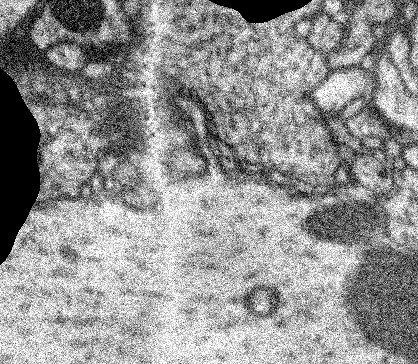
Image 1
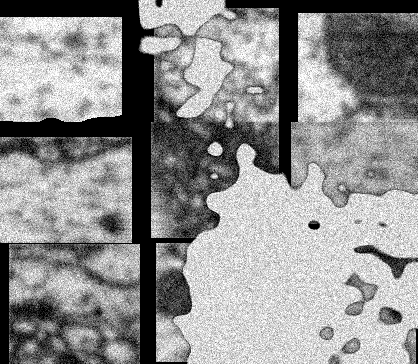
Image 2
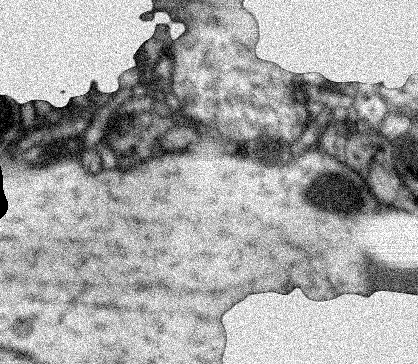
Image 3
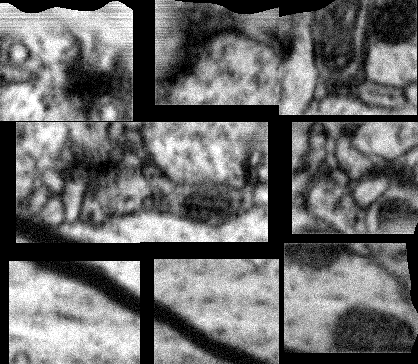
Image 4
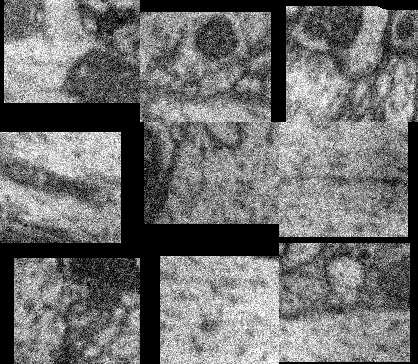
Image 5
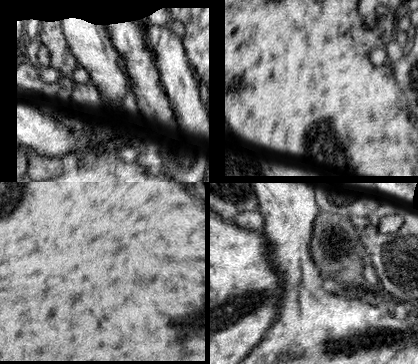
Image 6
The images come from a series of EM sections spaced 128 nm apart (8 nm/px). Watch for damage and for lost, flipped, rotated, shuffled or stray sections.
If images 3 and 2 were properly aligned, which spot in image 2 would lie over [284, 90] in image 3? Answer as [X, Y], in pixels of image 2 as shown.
[269, 81]

